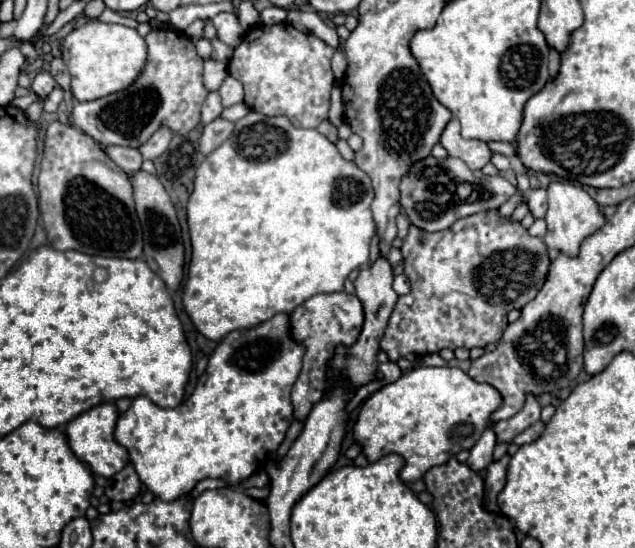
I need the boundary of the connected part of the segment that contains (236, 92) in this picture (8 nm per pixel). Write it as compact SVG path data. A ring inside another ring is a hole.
M228 75L228 77L222 81L218 93L220 93L220 97L222 97L222 105L224 105L224 107L230 107L230 105L234 105L234 103L240 103L242 97L244 97L242 83L236 81L236 79L232 79L232 75Z

